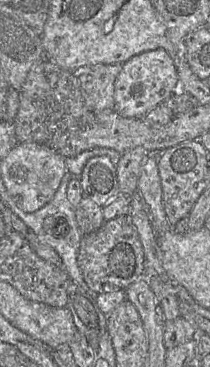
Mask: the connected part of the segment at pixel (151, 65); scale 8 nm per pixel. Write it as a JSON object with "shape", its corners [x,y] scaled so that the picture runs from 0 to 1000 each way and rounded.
{"shape":[[[757,131],[667,144],[586,172],[543,243],[543,300],[600,322],[681,322],[852,243],[852,213],[824,163],[781,134]]]}

